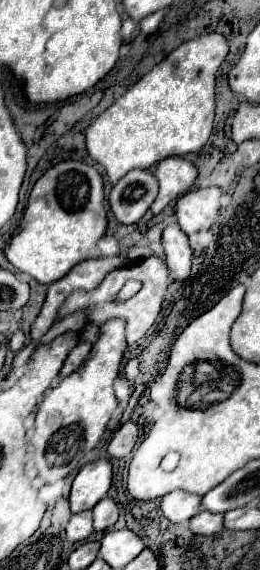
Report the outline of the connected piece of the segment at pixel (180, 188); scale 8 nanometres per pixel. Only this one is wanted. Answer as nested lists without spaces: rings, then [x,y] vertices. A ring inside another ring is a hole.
[[[168,157],[154,169],[154,175],[160,181],[160,193],[150,209],[160,211],[172,199],[186,193],[192,187],[198,171],[190,161],[186,161],[182,157]]]

